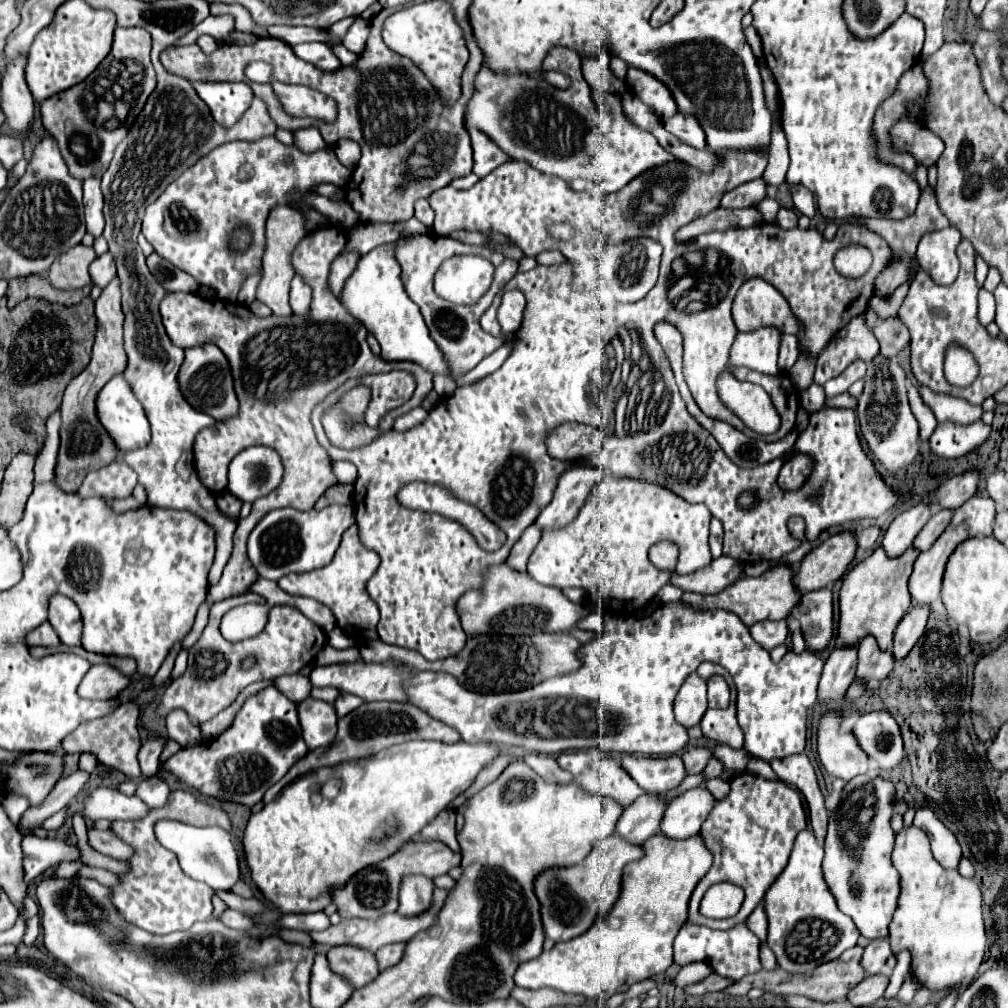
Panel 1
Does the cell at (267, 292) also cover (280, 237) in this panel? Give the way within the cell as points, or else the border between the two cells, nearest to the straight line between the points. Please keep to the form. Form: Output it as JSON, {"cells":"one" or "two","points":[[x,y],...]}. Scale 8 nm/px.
{"cells":"one","points":[[278,280]]}

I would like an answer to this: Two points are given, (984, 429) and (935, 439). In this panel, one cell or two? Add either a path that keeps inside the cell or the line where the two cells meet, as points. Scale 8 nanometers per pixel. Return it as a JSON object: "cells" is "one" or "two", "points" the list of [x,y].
{"cells":"one","points":[[957,450],[946,443],[940,435],[935,438]]}

